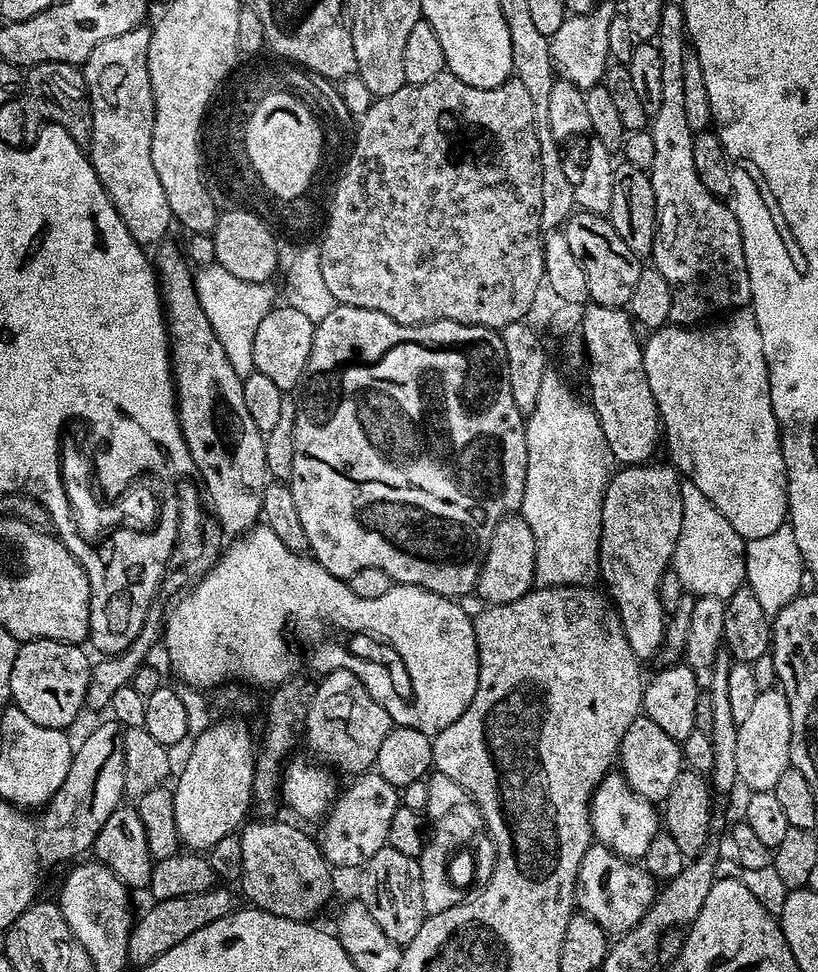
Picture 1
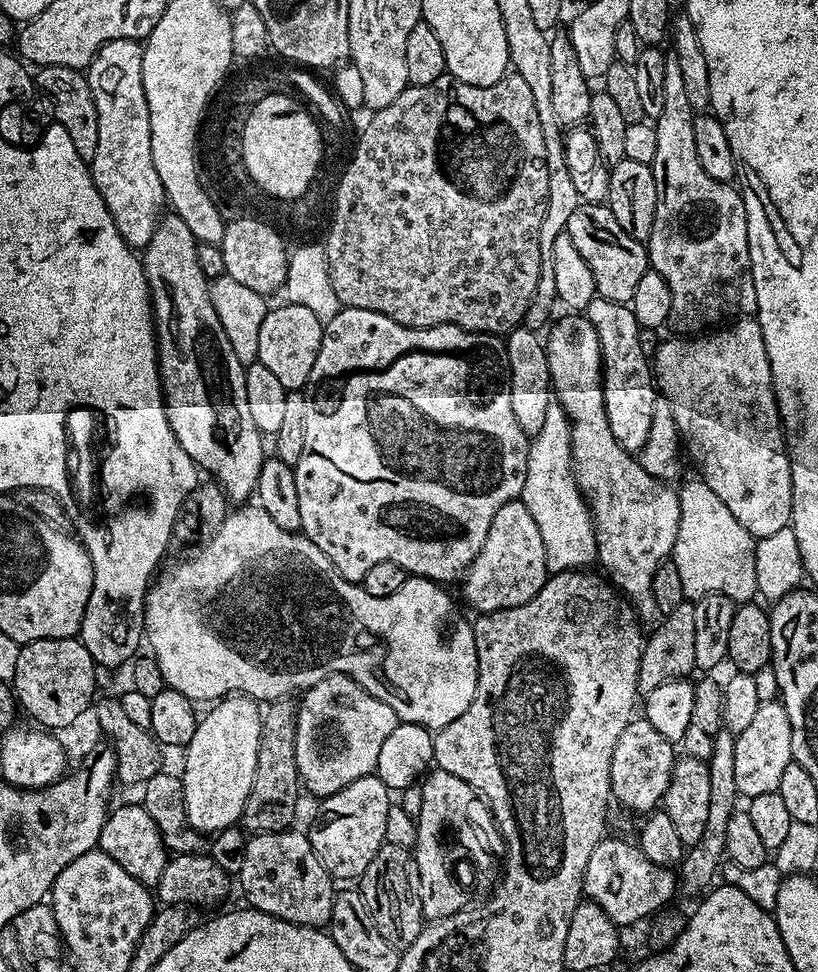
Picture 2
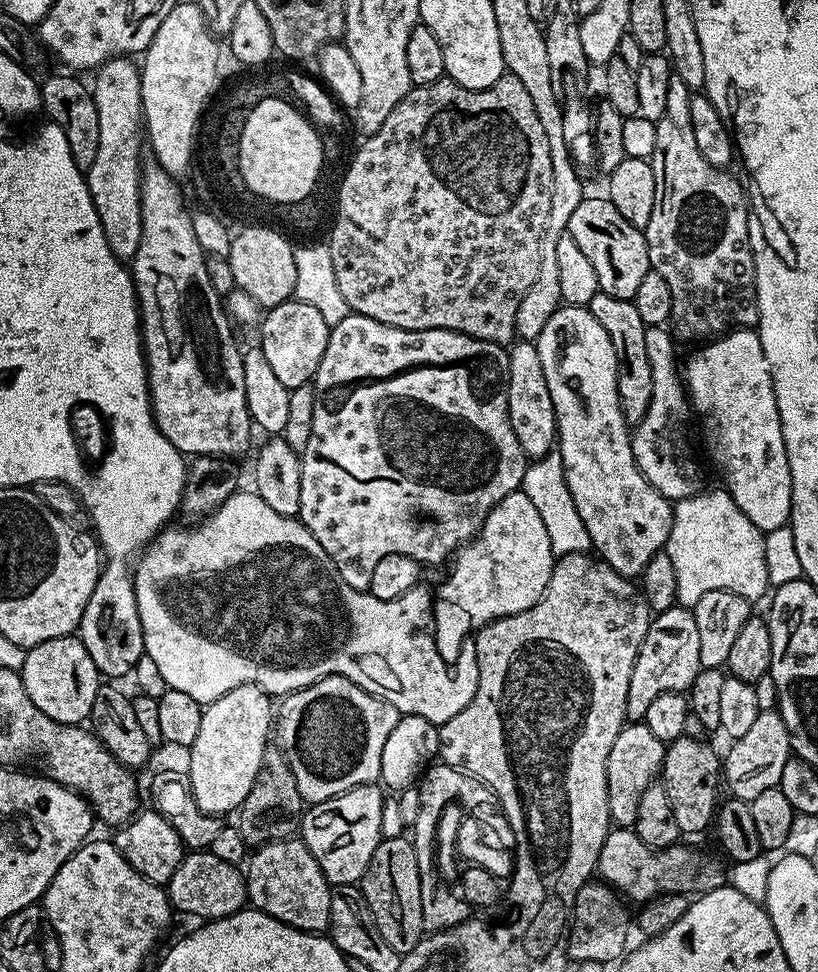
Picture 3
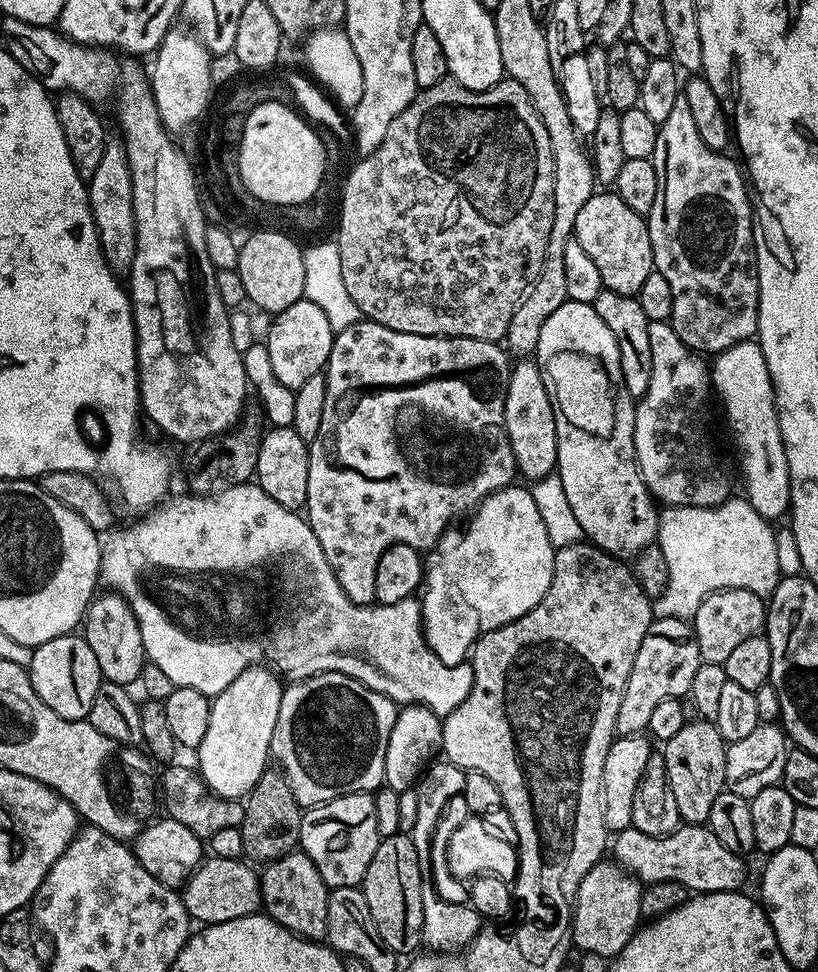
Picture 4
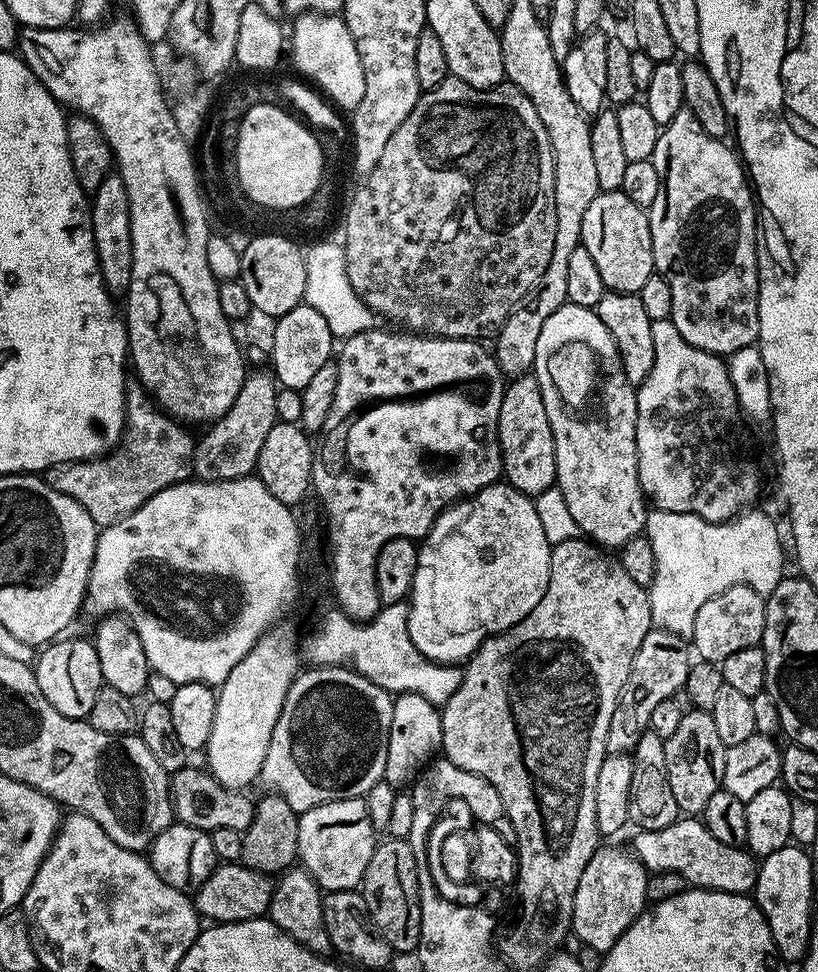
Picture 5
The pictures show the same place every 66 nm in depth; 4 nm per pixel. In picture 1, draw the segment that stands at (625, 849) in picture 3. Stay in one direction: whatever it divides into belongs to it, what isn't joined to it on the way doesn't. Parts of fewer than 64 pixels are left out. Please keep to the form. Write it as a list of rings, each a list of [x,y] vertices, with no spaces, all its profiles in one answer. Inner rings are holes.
[[[593,842],[578,866],[575,907],[609,934],[630,931],[656,901],[657,881],[639,863],[625,860],[605,844]]]

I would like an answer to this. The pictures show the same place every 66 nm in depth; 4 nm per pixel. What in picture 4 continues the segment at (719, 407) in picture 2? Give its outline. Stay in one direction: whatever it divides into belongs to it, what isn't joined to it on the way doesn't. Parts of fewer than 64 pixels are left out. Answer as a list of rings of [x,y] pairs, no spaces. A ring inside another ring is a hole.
[[[755,339],[738,342],[725,352],[717,352],[710,364],[712,391],[720,399],[744,475],[743,495],[764,520],[776,522],[789,511],[790,470],[776,413],[776,391],[759,343]]]

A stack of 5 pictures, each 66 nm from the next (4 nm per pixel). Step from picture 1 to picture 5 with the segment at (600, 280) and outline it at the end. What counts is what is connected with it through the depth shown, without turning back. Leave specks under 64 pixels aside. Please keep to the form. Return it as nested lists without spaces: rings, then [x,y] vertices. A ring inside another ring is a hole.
[[[600,191],[594,202],[586,206],[580,243],[598,265],[598,274],[602,274],[602,282],[607,291],[639,294],[646,278],[654,275],[655,262],[648,215],[645,209],[630,202],[630,198],[622,191]]]

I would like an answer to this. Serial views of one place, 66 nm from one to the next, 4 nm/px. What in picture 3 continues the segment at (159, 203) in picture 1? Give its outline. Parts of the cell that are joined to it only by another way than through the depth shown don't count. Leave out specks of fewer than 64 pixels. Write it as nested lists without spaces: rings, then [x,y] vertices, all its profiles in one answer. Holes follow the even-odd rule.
[[[113,56],[105,60],[95,69],[96,84],[91,85],[92,97],[98,106],[98,155],[94,158],[94,166],[86,170],[86,179],[90,198],[94,202],[94,210],[98,210],[98,218],[102,222],[102,230],[106,234],[106,242],[110,242],[110,250],[118,259],[130,262],[138,254],[138,246],[142,242],[142,206],[140,205],[140,177],[142,175],[142,159],[140,160],[140,136],[145,135],[144,107],[142,106],[142,86],[137,61],[128,56]]]

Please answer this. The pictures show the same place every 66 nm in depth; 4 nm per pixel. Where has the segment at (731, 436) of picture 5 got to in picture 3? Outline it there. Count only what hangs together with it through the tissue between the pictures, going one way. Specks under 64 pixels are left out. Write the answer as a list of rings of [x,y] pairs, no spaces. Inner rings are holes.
[[[661,326],[658,328],[650,328],[646,330],[646,358],[650,358],[650,378],[652,379],[652,393],[650,394],[650,406],[646,410],[646,414],[641,418],[639,424],[635,425],[632,432],[632,449],[634,450],[634,458],[636,459],[636,465],[638,470],[646,478],[646,482],[650,482],[650,486],[654,486],[654,490],[658,490],[658,494],[662,494],[666,499],[670,501],[681,500],[682,498],[690,498],[695,496],[697,492],[701,491],[702,484],[700,484],[700,464],[696,461],[696,456],[692,452],[687,452],[684,447],[687,446],[688,440],[688,416],[690,417],[690,401],[685,385],[682,383],[682,372],[678,367],[678,360],[676,364],[676,352],[672,349],[673,337],[670,335],[667,327]]]

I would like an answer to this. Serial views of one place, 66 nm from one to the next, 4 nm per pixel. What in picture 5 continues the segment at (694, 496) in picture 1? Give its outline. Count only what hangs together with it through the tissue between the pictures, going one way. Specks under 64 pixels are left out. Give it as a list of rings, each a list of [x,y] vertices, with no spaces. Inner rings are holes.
[[[649,511],[644,532],[649,542],[653,544],[656,563],[654,582],[648,589],[653,629],[670,631],[683,638],[691,637],[694,618],[698,618],[698,610],[702,610],[702,605],[710,602],[710,598],[730,590],[730,586],[739,584],[750,586],[766,598],[772,593],[774,586],[778,586],[778,582],[785,579],[784,544],[780,541],[780,532],[776,529],[775,522],[766,513],[756,511],[742,512],[724,524],[706,522],[694,514]]]

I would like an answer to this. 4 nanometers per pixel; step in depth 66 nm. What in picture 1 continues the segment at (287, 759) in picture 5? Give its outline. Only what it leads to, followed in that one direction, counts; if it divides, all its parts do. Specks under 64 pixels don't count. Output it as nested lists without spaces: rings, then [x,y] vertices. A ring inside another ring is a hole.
[[[334,670],[321,680],[324,681],[316,684],[316,693],[310,702],[308,716],[304,719],[302,733],[303,739],[308,739],[308,748],[313,752],[311,755],[333,769],[341,768],[344,772],[352,772],[351,774],[369,771],[375,765],[378,750],[382,750],[382,742],[386,742],[386,734],[390,734],[394,727],[390,714],[386,714],[384,707],[371,696],[366,686],[362,686],[360,679],[350,670]]]

